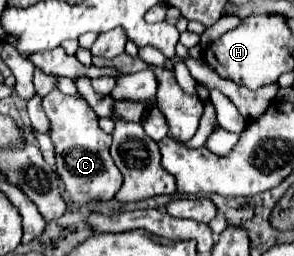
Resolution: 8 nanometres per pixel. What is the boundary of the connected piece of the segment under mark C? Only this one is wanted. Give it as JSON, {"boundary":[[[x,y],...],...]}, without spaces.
{"boundary":[[[53,88],[43,98],[43,110],[51,122],[49,136],[55,146],[57,172],[69,198],[77,204],[85,204],[89,200],[111,200],[121,188],[121,172],[109,154],[111,136],[99,128],[93,108],[79,94],[65,96]]]}

